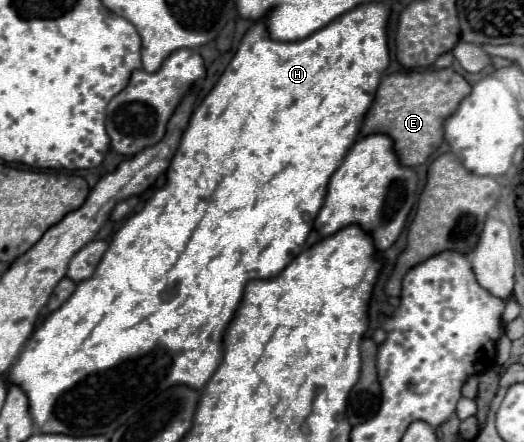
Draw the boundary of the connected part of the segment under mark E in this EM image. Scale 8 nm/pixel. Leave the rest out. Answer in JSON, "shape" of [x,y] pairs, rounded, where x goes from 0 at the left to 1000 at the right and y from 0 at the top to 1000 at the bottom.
{"shape":[[[851,152],[851,156],[840,156],[840,161],[748,165],[748,170],[729,174],[721,197],[725,197],[725,210],[718,201],[714,233],[695,265],[687,310],[714,305],[714,301],[740,305],[752,324],[752,342],[756,342],[756,355],[760,355],[763,373],[794,378],[794,373],[805,373],[840,333],[840,324],[847,314],[847,260],[863,260],[863,251],[870,251],[870,233],[878,233],[878,224],[885,224],[885,215],[893,215],[897,192],[889,188],[889,179],[882,170],[863,161],[863,152]]]}

